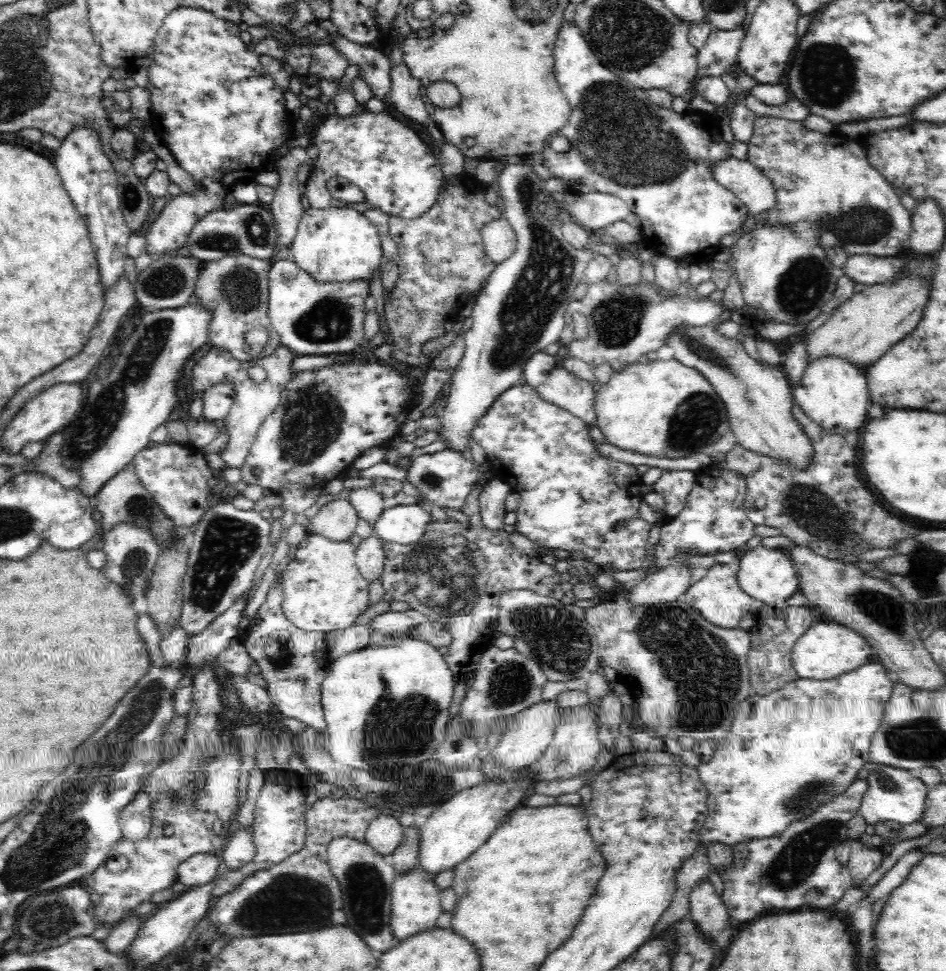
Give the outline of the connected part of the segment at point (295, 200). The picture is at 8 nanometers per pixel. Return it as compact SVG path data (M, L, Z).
M295 147L275 163L279 183L269 206L273 214L280 245L290 248L297 233L297 226L304 212L300 191L298 191L298 166L311 163L306 148Z

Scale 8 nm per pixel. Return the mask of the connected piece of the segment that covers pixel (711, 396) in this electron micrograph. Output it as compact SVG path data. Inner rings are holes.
M674 358L667 361L656 359L646 364L636 362L636 364L628 364L626 368L622 368L620 371L614 371L611 380L607 384L601 385L600 390L596 392L593 407L597 416L597 427L603 432L606 438L606 444L612 444L612 446L616 446L616 448L620 448L620 450L632 450L632 452L644 454L644 456L682 458L690 456L690 454L698 454L698 452L702 452L704 446L710 446L710 444L714 444L719 438L724 439L730 435L730 425L725 404L720 400L720 397L714 393L712 384L708 383L708 380L704 379L704 376L702 376L700 372L680 364L680 362Z

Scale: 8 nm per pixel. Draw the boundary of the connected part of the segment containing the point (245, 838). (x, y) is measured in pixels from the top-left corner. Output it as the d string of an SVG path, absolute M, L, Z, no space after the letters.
M251 827L246 830L239 828L234 836L228 838L227 843L224 844L224 850L222 850L224 870L236 871L252 863L256 855L252 833Z

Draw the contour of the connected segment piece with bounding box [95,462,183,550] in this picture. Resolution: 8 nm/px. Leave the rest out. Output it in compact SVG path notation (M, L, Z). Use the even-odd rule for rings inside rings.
M133 462L126 464L116 476L112 476L102 486L95 498L97 500L95 509L98 509L98 512L102 514L102 519L99 521L100 533L110 532L119 523L132 523L134 526L148 529L155 538L159 548L166 550L174 540L178 540L176 534L183 531L182 528L174 527L170 518L164 515L164 511L162 511L158 503L151 497L151 494L144 488L144 485L136 476L135 464Z

